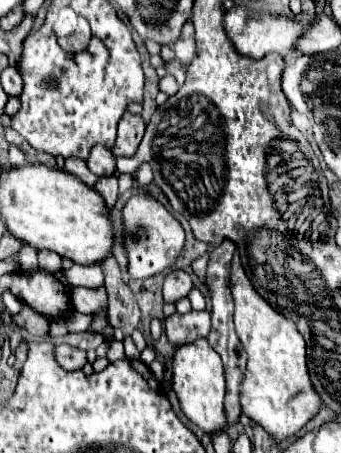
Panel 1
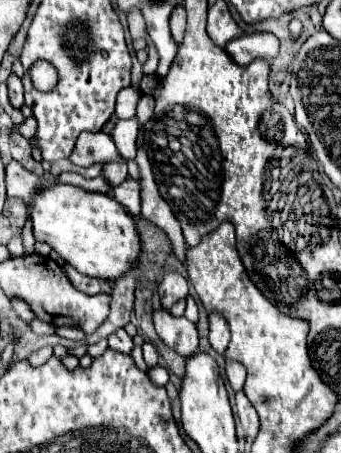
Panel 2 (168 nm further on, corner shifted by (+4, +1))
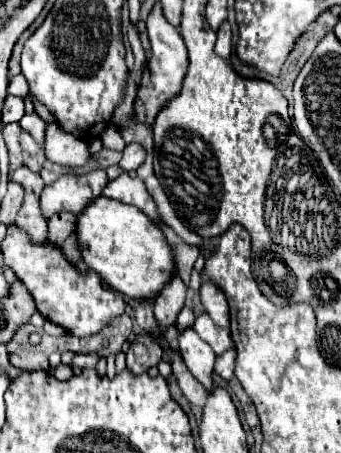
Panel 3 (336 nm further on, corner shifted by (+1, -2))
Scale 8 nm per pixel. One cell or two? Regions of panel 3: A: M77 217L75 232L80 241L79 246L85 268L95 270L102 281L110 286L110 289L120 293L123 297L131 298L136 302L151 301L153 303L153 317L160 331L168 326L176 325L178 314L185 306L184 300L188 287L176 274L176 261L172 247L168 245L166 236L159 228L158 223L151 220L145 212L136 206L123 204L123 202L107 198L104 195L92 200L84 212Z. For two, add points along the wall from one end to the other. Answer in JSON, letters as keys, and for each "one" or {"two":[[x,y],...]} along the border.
{"A":{"two":[[175,273],[159,294],[151,301]]}}

